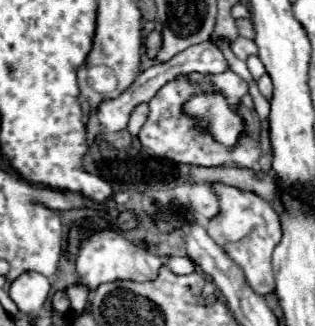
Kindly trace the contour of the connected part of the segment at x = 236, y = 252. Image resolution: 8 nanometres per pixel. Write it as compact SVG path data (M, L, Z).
M213 183L213 191L221 199L221 211L209 219L207 233L229 253L229 257L245 271L249 285L259 293L267 295L275 291L271 255L275 245L281 241L281 223L277 211L271 207L269 201L261 199L255 193L241 191L223 183Z

